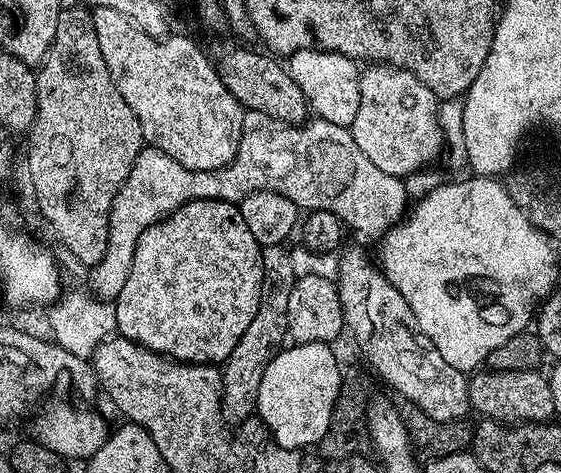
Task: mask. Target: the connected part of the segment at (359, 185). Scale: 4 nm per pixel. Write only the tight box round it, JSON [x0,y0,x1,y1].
[89,111,408,302]

